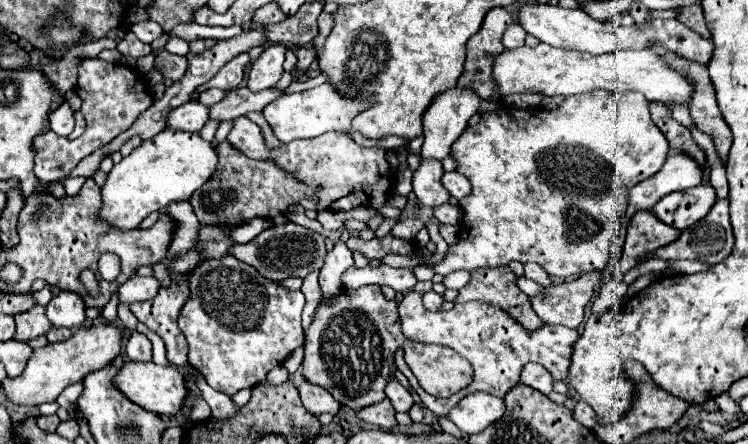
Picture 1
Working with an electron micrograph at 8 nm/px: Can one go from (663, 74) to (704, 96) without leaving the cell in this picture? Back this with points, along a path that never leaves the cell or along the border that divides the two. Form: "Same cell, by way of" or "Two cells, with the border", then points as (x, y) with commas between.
Two cells, with the border (649, 49), (661, 54), (674, 70), (684, 73), (692, 81), (695, 92), (690, 100), (689, 107)

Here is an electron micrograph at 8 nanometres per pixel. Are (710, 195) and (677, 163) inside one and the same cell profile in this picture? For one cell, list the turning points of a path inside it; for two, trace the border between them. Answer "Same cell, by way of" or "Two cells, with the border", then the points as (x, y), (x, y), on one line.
Two cells, with the border (679, 191), (686, 191), (690, 188), (698, 187), (700, 184), (703, 184), (703, 181), (705, 181)

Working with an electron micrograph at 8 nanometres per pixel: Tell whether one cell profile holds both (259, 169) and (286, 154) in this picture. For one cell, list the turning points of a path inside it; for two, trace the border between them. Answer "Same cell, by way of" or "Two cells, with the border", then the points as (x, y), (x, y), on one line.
Two cells, with the border (230, 143), (242, 154), (248, 156), (248, 158), (274, 161), (282, 170), (292, 174), (296, 180), (307, 184), (309, 187)

